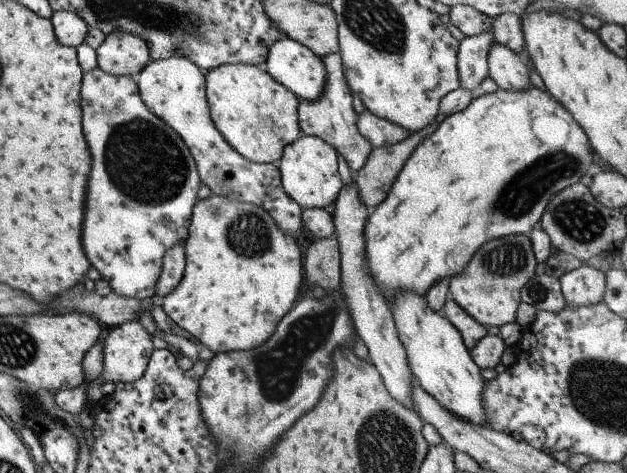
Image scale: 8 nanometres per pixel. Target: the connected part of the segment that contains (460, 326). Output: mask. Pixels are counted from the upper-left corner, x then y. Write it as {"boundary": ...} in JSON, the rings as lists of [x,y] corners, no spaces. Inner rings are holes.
{"boundary":[[[451,299],[444,303],[442,315],[460,333],[462,342],[468,351],[476,347],[482,337],[487,335],[485,327],[479,325],[471,319],[460,307]]]}

